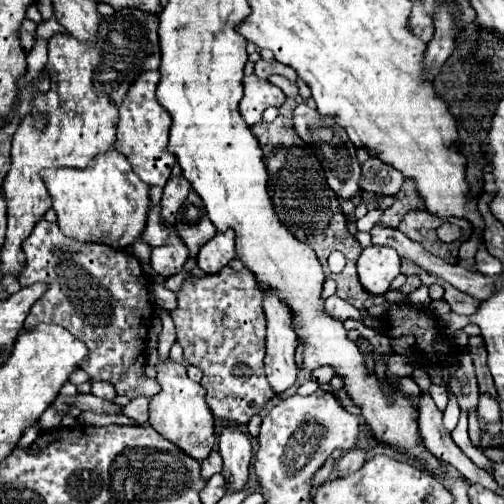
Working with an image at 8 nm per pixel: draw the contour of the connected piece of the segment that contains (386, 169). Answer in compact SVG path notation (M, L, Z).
M370 156L362 164L362 178L360 188L374 194L396 194L402 186L404 176L398 174L398 170L392 170L386 162L380 158Z

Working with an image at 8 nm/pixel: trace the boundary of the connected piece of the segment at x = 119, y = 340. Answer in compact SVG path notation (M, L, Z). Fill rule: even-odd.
M40 220L32 234L22 244L26 252L26 266L18 280L22 286L32 286L34 282L54 284L60 288L48 288L46 294L32 306L24 326L34 328L38 322L60 324L72 330L76 338L86 342L90 348L88 360L82 362L82 370L92 380L106 380L114 384L116 392L122 396L152 398L160 386L156 380L144 376L146 364L146 336L152 326L154 310L148 300L150 280L142 272L140 262L126 252L114 250L98 242L78 242L64 236L58 224ZM60 290L60 296L50 296L50 292Z

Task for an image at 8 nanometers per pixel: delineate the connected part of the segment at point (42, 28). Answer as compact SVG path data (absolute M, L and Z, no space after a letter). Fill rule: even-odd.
M52 17L50 20L38 25L36 31L36 39L42 38L49 40L54 34L67 33L65 28L58 23L56 18Z

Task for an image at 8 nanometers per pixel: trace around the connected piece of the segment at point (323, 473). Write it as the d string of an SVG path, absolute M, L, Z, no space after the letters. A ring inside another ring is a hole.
M329 457L327 462L314 474L314 480L312 480L312 486L320 486L324 483L333 472L333 466L335 460Z

